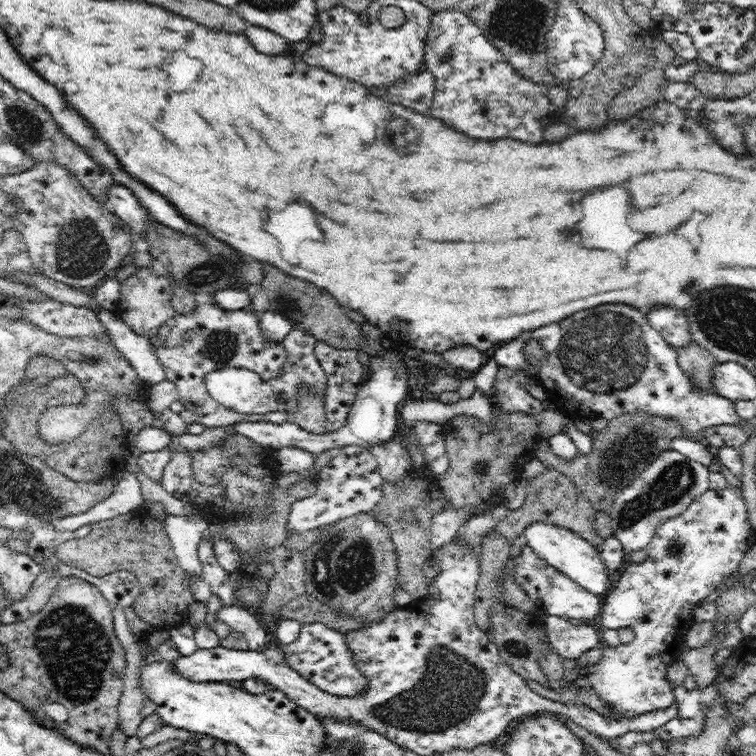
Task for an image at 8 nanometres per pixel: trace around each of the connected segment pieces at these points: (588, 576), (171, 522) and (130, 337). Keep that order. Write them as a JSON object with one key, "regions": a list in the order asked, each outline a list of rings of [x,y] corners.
{"regions":[[[[536,521],[529,524],[523,532],[526,544],[550,566],[557,568],[574,582],[582,585],[594,594],[606,592],[610,586],[612,572],[605,569],[600,553],[587,540],[580,538],[575,532],[554,523]]],[[[168,513],[164,523],[176,562],[185,570],[188,577],[202,577],[202,563],[197,546],[202,533],[207,531],[206,519],[202,516],[175,516]]],[[[103,309],[97,314],[102,321],[102,326],[106,328],[106,333],[110,335],[111,344],[123,355],[137,372],[138,378],[148,386],[164,380],[164,370],[159,369],[160,359],[155,352],[155,346],[150,338],[136,334],[125,322],[113,311]]]]}

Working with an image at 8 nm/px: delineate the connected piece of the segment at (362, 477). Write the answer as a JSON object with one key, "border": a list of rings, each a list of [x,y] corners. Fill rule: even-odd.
{"border":[[[344,445],[319,472],[317,490],[313,496],[294,500],[289,512],[287,531],[302,531],[324,527],[359,512],[372,512],[382,500],[383,479],[377,460],[362,445]]]}

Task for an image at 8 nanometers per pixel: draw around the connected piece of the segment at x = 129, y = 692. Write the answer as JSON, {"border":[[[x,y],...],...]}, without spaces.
{"border":[[[124,608],[112,609],[113,627],[118,640],[125,649],[127,665],[124,672],[124,690],[118,704],[119,729],[122,735],[135,736],[136,730],[143,722],[142,708],[147,695],[142,689],[140,666],[142,666],[142,653],[124,614]]]}

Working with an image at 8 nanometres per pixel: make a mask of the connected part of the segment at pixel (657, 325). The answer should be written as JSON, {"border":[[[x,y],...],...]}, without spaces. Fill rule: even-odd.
{"border":[[[652,308],[646,315],[651,328],[654,328],[668,345],[674,349],[688,347],[692,339],[685,310]]]}

